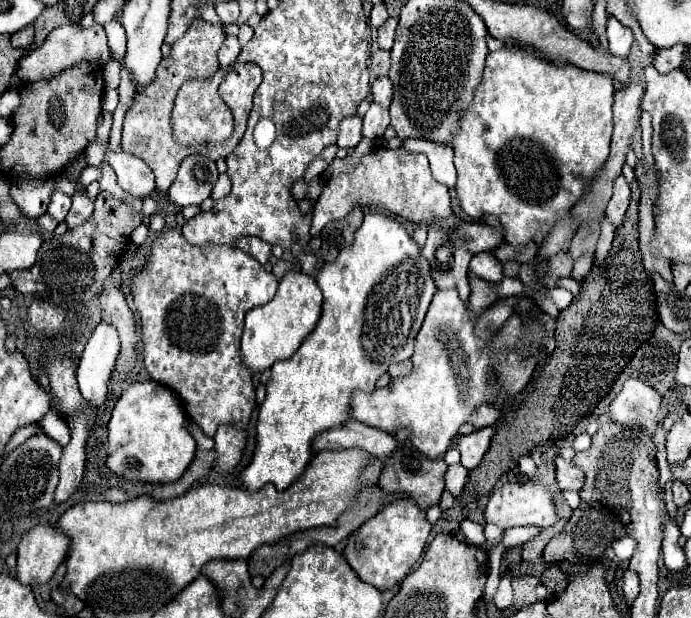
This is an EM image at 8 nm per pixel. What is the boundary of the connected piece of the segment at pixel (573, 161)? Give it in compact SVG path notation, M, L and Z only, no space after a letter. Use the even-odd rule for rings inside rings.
M514 44L504 46L498 52L490 52L486 58L486 68L484 68L484 78L476 86L474 100L468 106L466 114L460 120L460 132L456 134L456 140L452 144L454 148L454 166L458 170L458 182L456 182L456 192L462 210L472 216L472 218L482 218L484 214L494 214L498 216L502 228L504 228L504 240L512 244L514 248L520 244L526 244L534 240L540 232L550 232L558 220L564 218L564 214L584 196L588 184L598 176L602 164L606 162L610 154L610 138L612 138L612 102L614 102L614 84L608 74L600 72L588 72L580 70L572 64L552 64L542 60L534 50L530 48L518 48Z

